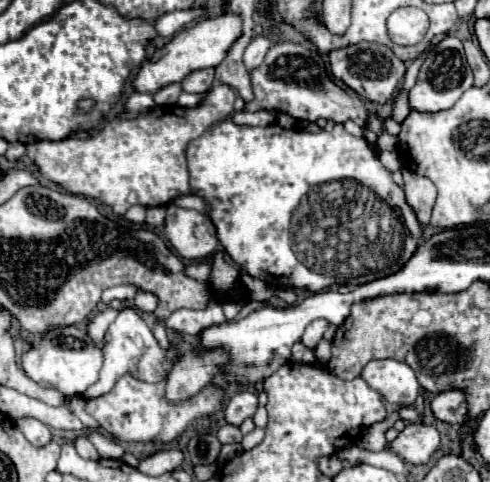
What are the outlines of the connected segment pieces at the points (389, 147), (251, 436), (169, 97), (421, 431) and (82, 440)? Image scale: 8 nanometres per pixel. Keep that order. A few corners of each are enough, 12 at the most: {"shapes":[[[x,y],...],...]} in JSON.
{"shapes":[[[382,131],[376,145],[380,151],[396,151],[398,137]],[[256,427],[244,437],[242,447],[260,445],[264,439],[264,429]],[[170,83],[156,91],[156,105],[176,105],[180,83]],[[408,423],[388,445],[406,463],[428,463],[440,445],[434,425]],[[76,437],[74,447],[84,459],[98,459],[98,451],[86,437]]]}

